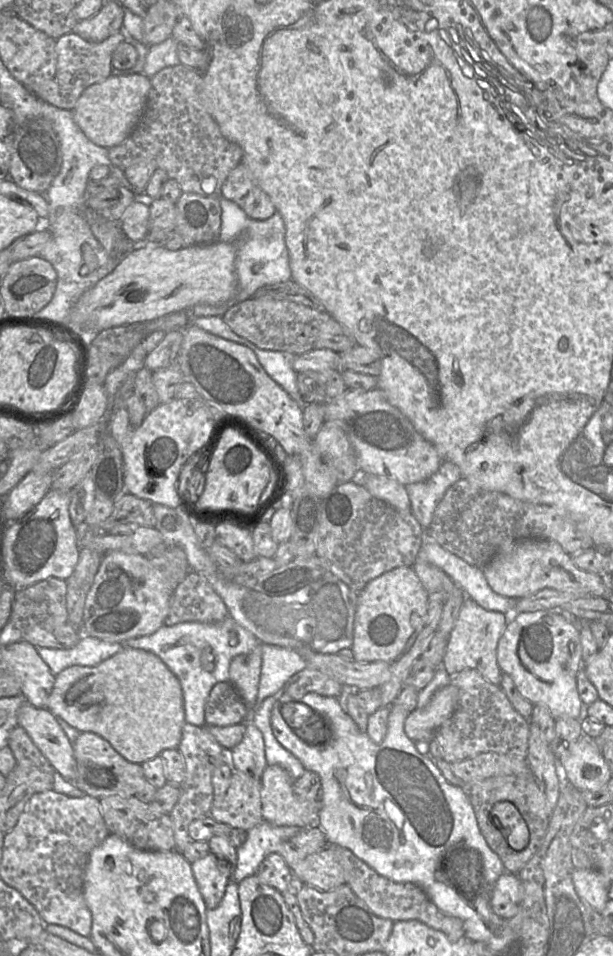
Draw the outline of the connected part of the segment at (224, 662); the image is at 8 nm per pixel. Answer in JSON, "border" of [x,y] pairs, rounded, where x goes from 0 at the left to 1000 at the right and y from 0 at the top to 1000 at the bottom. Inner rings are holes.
{"border":[[[372,643],[351,653],[300,651],[281,655],[266,654],[246,664],[214,667],[199,674],[204,678],[246,682],[272,696],[295,715],[302,754],[330,760],[336,758],[334,736],[347,718],[357,713],[372,713],[377,691],[390,685],[409,682],[426,673]]]}

